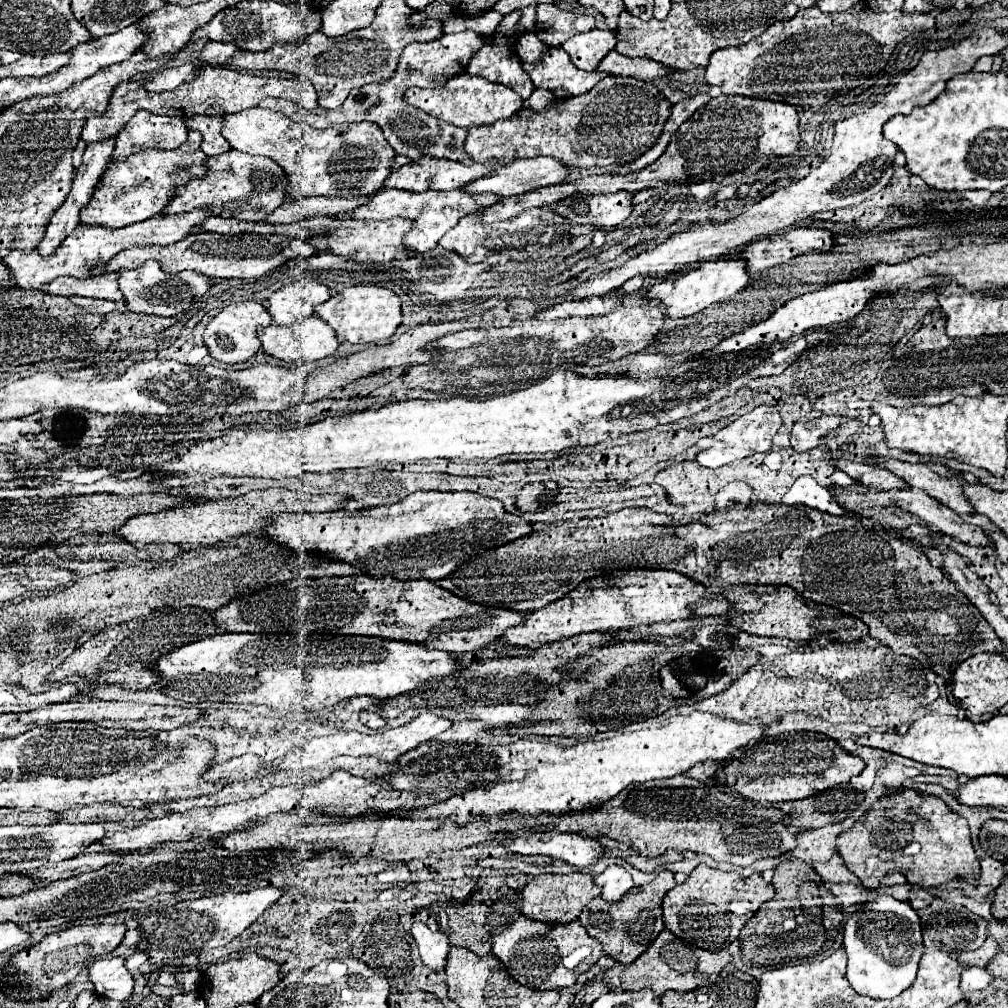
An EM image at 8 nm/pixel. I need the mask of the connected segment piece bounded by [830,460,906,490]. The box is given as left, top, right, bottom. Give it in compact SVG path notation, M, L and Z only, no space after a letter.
M830 460L830 464L842 472L846 472L850 478L858 480L864 486L872 488L906 488L906 482L902 482L896 474L892 474L886 468L880 468L876 464L862 464L862 462L850 462L850 460Z

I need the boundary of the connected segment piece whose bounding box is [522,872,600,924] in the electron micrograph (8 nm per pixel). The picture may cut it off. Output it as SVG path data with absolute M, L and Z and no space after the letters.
M552 874L552 902L524 902L522 914L528 918L566 924L600 894L590 874Z

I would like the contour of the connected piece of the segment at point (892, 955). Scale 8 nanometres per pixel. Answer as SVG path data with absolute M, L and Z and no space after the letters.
M892 896L866 900L846 922L844 948L848 952L846 976L850 986L862 996L894 998L916 978L916 968L924 952L920 918L908 902L900 902Z

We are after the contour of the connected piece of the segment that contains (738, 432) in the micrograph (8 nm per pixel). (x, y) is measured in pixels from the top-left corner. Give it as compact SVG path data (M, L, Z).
M772 404L756 406L752 412L748 412L748 414L744 414L744 416L738 416L734 422L730 422L726 428L722 428L722 430L716 434L716 444L710 446L708 450L700 452L700 454L696 456L696 460L698 460L702 466L716 468L716 466L724 466L724 464L730 464L730 462L734 462L734 460L752 456L752 454L756 454L756 452L768 452L768 450L772 448L772 440L774 440L774 436L778 434L780 426L782 426L780 412L778 412Z

